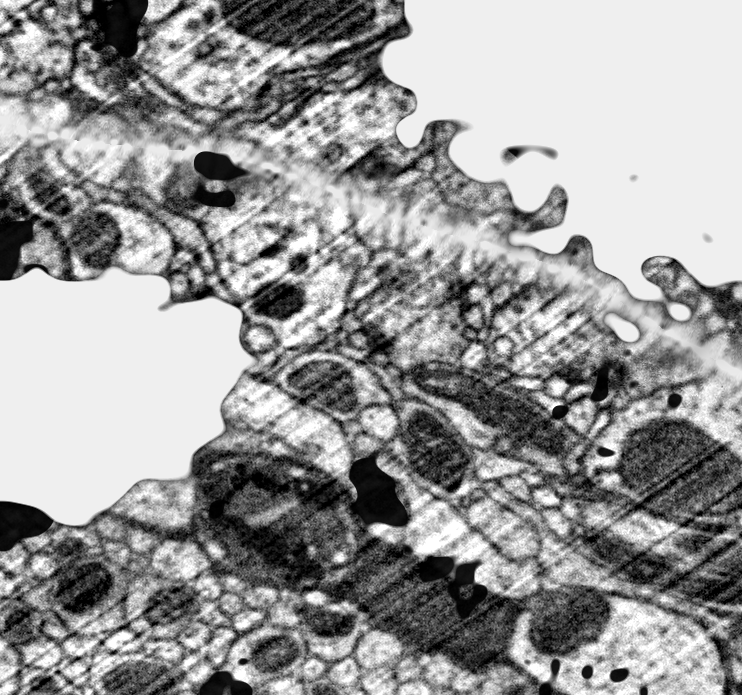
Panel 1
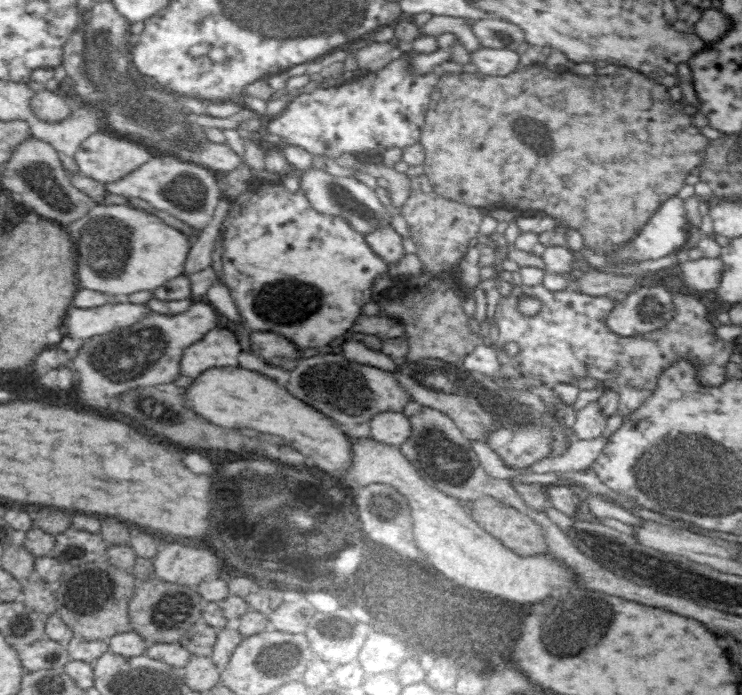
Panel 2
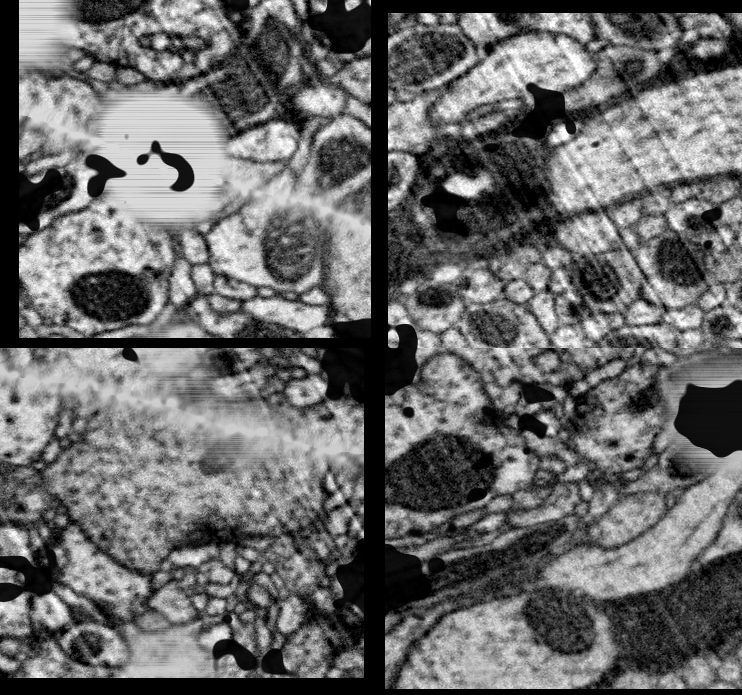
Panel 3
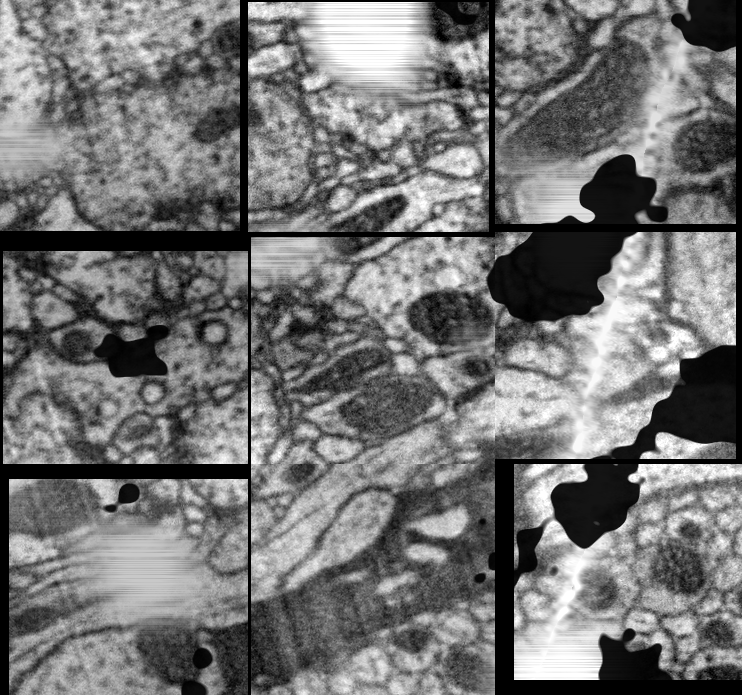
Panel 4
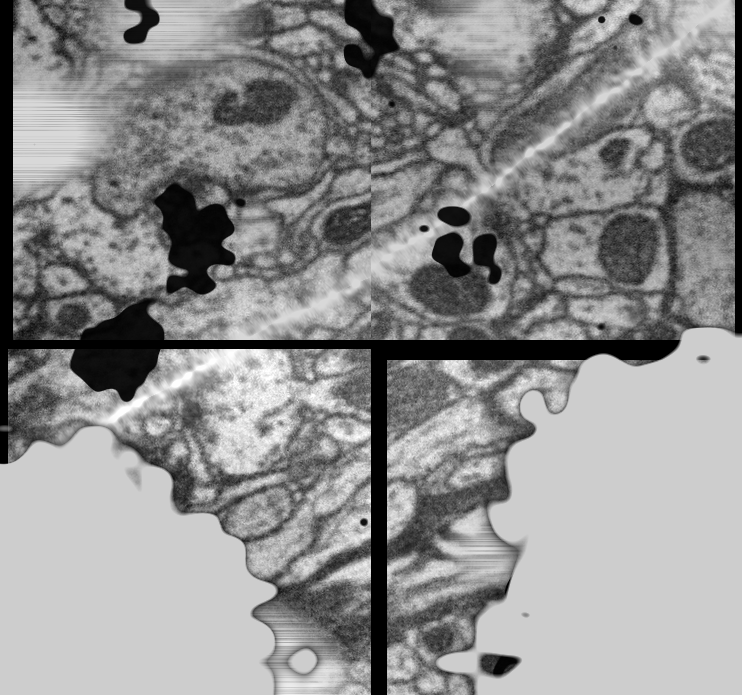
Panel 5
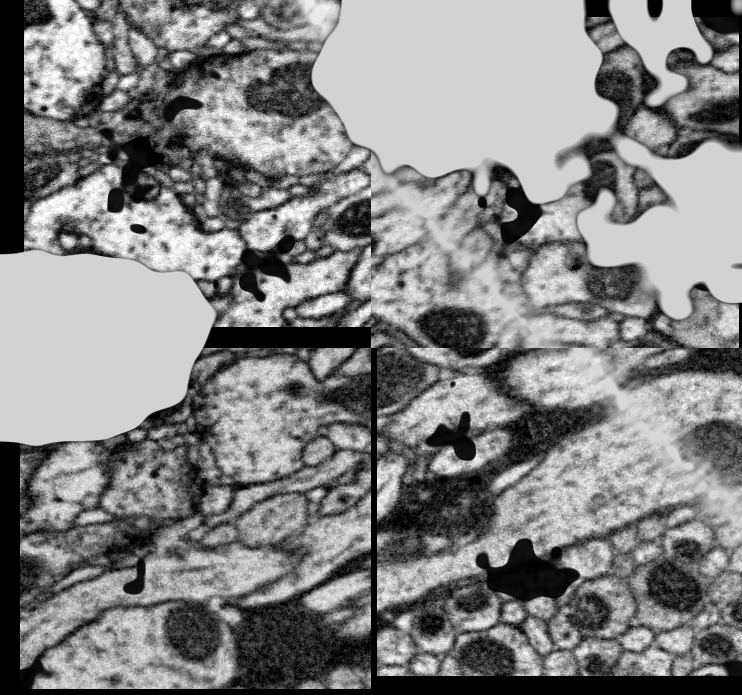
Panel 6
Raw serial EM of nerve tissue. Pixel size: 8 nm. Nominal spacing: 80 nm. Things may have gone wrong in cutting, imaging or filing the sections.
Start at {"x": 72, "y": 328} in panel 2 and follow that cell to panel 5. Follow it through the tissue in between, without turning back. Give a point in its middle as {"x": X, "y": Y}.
{"x": 620, "y": 312}

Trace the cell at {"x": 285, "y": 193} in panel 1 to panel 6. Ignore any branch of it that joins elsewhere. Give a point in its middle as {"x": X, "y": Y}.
{"x": 466, "y": 316}

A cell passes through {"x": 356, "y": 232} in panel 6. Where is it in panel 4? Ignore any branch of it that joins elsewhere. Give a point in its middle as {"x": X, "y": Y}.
{"x": 379, "y": 214}

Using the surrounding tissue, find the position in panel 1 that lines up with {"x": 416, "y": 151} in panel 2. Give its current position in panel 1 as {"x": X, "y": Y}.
{"x": 423, "y": 154}

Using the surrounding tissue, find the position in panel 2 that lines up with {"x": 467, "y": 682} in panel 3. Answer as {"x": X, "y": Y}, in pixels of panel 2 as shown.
{"x": 669, "y": 685}

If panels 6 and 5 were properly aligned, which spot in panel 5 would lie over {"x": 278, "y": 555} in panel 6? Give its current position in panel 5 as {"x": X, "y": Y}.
{"x": 268, "y": 548}

